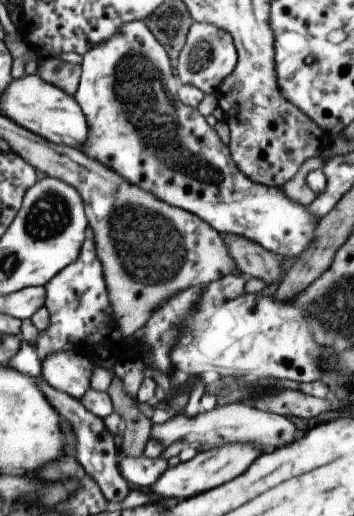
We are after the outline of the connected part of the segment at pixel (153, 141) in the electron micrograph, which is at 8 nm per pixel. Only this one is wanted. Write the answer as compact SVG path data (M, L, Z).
M144 20L125 23L107 40L97 43L82 55L79 84L72 97L86 118L90 140L86 140L80 150L129 184L200 218L220 235L241 237L264 248L279 261L285 261L286 265L295 264L301 253L313 244L313 233L319 219L309 212L307 206L287 198L280 187L256 183L239 172L227 152L227 146L220 142L200 112L176 99L179 86L165 49L154 39Z

